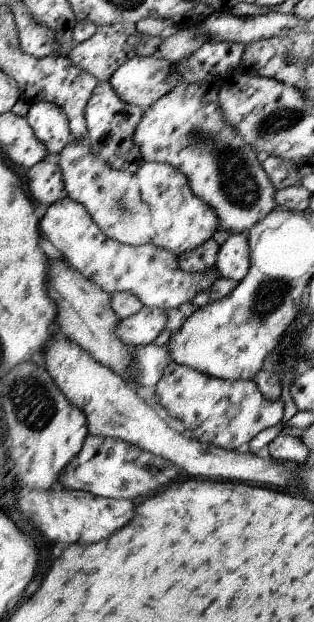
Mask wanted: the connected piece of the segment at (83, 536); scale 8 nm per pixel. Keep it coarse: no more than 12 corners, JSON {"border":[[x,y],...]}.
{"border":[[26,490],[20,509],[52,543],[98,543],[136,515],[132,500]]}

